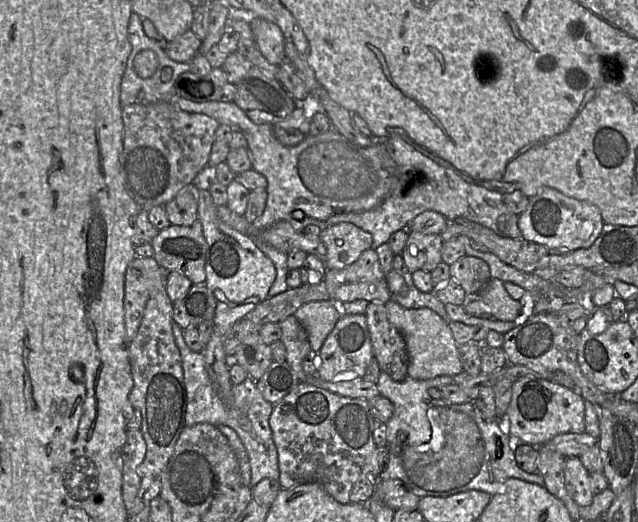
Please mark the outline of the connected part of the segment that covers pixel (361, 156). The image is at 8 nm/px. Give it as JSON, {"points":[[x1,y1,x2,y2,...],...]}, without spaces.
{"points":[[178,96,171,103,182,111,213,117,220,124,228,125,246,137,252,169,263,174,268,181,265,210,251,223,256,233,281,220,288,221,297,231,303,231,307,225,316,225,323,230,334,224,349,222,370,232,373,238,372,248,376,249,381,244,388,243,394,232,407,228,409,222,420,213,433,210,444,215,449,222,462,218,489,228,503,237,523,238,518,227,518,216,508,209,500,192,466,180,399,137,387,137,388,144,362,147,331,128,322,134,309,134,295,146,284,146,275,136,274,124,253,122,234,101,196,102]]}

